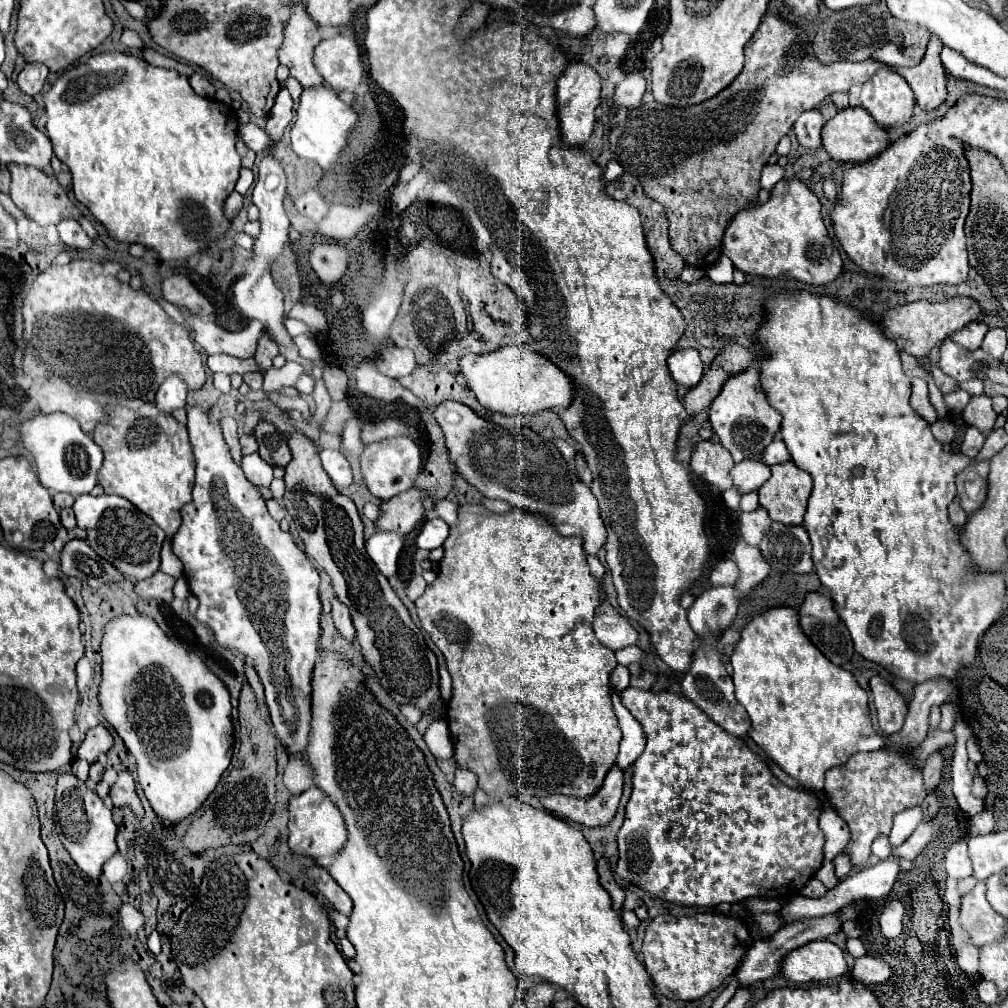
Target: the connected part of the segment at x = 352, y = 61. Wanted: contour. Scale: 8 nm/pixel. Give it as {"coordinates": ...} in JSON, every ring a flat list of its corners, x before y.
{"coordinates":[[335,36,321,40,313,56,317,72,333,90,355,90,365,76,363,60,355,38]]}

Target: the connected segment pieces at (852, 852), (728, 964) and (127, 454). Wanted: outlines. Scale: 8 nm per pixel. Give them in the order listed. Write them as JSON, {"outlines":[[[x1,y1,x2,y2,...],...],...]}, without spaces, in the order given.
{"outlines":[[[891,748,853,754,845,766,837,766,827,772,823,790,835,812,847,822,851,830,851,840,843,852,851,858,851,864,859,866,867,864,873,840,879,834,889,834,893,816,907,808,919,806,927,796,923,774,911,764,909,750,903,752]],[[709,912,695,916,665,914,647,926,641,952,657,990,669,1000,691,1002,719,988,723,980,737,970,751,942,753,938,749,938,749,930,739,918]],[[143,404,137,410,109,408,109,420,97,424,93,430,93,440,103,450,103,466,99,472,99,486,103,492,127,498,153,522,157,522,167,532,167,536,173,536,181,526,179,510,185,502,191,502,191,490,195,484,195,458,191,452,187,428,171,414,165,416,165,412,157,412,155,404]]]}

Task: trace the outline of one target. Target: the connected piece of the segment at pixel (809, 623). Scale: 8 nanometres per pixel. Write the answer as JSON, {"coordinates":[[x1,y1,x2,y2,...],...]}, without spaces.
{"coordinates":[[805,594,799,606,799,626,805,636,837,666,853,656,853,640,843,620,837,616,833,602,823,594]]}

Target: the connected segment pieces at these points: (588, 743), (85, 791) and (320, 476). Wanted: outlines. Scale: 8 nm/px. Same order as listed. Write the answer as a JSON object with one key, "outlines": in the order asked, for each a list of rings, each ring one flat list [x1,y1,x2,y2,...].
{"outlines":[[[467,504,467,506,459,506,457,516,459,516,457,524,451,526,449,536,443,544,445,554,439,562,437,578,435,582,427,584,425,592,415,600,421,626,429,632,435,646,443,652,451,680,453,680,453,694,451,694,451,700,447,702,445,722,451,730,451,740,455,744,455,762,461,768,477,774,479,788,493,802,499,802,505,796,545,798,551,794,587,798,599,790,605,774,609,772,609,768,613,768,613,762,619,752,621,728,613,710,611,686,609,686,609,676,613,668,617,666,617,660,613,650,605,648,595,638,591,628,595,608,599,604,599,590,589,572,589,564,585,560,583,540,561,536,553,528,553,524,549,524,549,520,545,520,543,516,533,516,531,512,521,512,519,508,513,508,509,514,493,514,481,504]],[[61,774,57,782,55,816,61,822,61,842,71,852,77,866,89,878,99,878,103,864,117,852,117,826,111,818,111,810,93,790,85,786,85,782,75,778,73,774]],[[301,430,289,432,287,442,293,452,293,460,285,468,287,492,283,500,299,530,307,556,315,560,325,574,329,574,337,598,341,598,349,608,361,654,373,668,385,692,397,704,413,704,427,714,441,702,435,654,425,646,421,630,413,624,409,610,401,604,387,578,377,572,377,566,367,556,359,512,353,500,333,486,321,466,315,442,311,442]]]}

